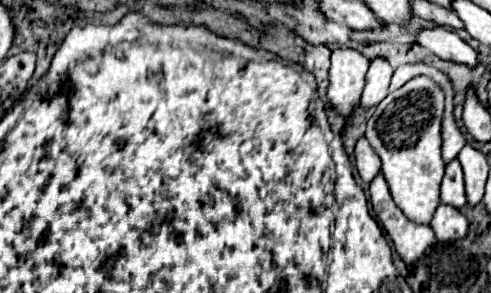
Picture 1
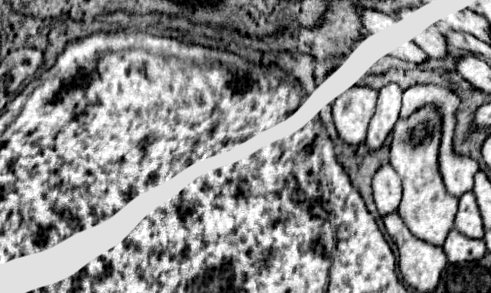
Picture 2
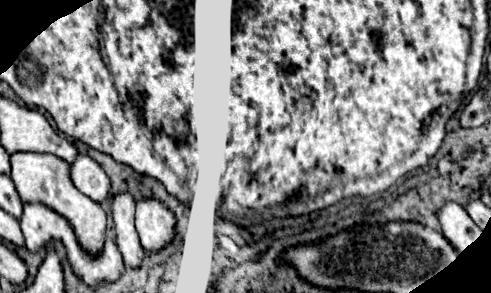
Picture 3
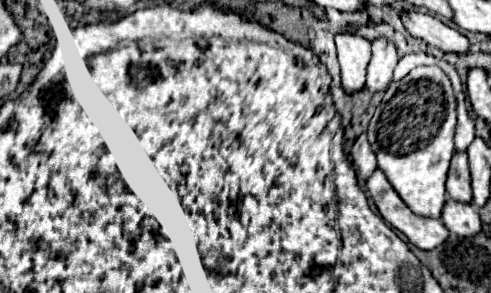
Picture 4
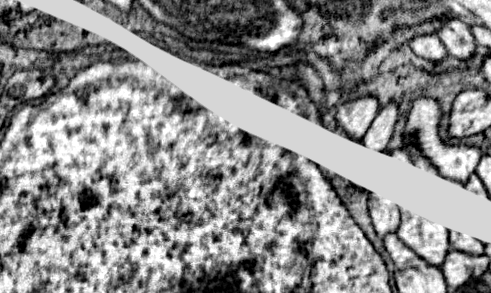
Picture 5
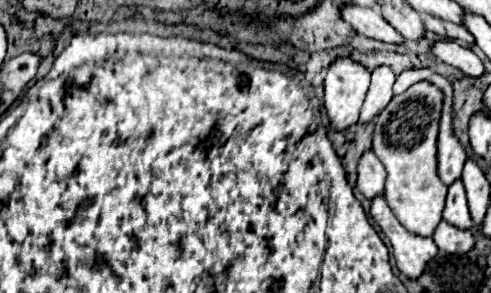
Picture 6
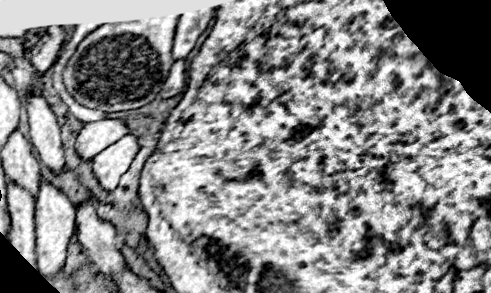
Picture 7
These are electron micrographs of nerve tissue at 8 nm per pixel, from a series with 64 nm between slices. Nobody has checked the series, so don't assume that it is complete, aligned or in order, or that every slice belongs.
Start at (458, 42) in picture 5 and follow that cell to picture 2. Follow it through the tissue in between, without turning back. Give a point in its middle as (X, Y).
(427, 37)

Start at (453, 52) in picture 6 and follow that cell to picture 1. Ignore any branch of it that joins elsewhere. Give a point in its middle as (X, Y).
(444, 43)

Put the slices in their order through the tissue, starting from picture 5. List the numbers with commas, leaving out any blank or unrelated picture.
5, 3, 2, 6, 1, 4, 7

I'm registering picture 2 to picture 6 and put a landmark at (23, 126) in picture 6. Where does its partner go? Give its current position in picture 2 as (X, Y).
(20, 120)

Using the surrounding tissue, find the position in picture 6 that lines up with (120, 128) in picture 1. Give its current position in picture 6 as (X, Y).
(121, 126)

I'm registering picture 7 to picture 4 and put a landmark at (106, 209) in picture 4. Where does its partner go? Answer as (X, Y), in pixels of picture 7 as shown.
(377, 211)

